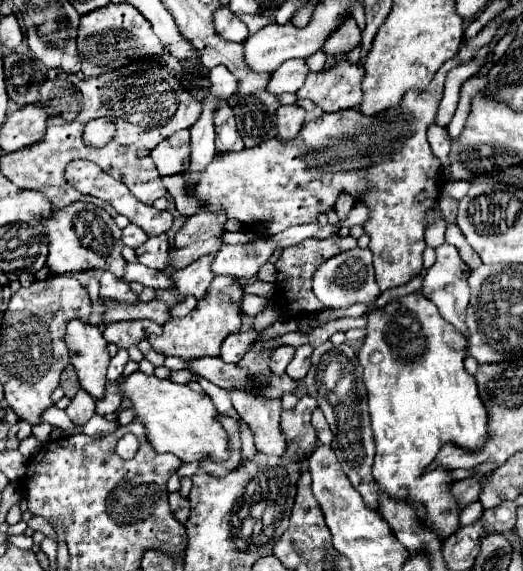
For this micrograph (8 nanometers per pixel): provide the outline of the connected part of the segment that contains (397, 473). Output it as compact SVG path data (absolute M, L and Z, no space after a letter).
M407 295L407 303L393 301L385 309L369 309L367 319L367 337L359 349L359 361L365 369L363 381L367 387L371 427L377 443L373 477L387 497L423 507L425 515L419 517L421 525L431 529L439 541L445 541L459 529L459 513L463 507L459 507L457 497L451 493L453 477L449 475L449 469L433 469L427 477L427 467L447 443L459 445L467 451L481 449L487 443L487 409L479 399L475 377L463 367L467 357L467 339L461 331L449 325L439 315L437 307L423 295Z

